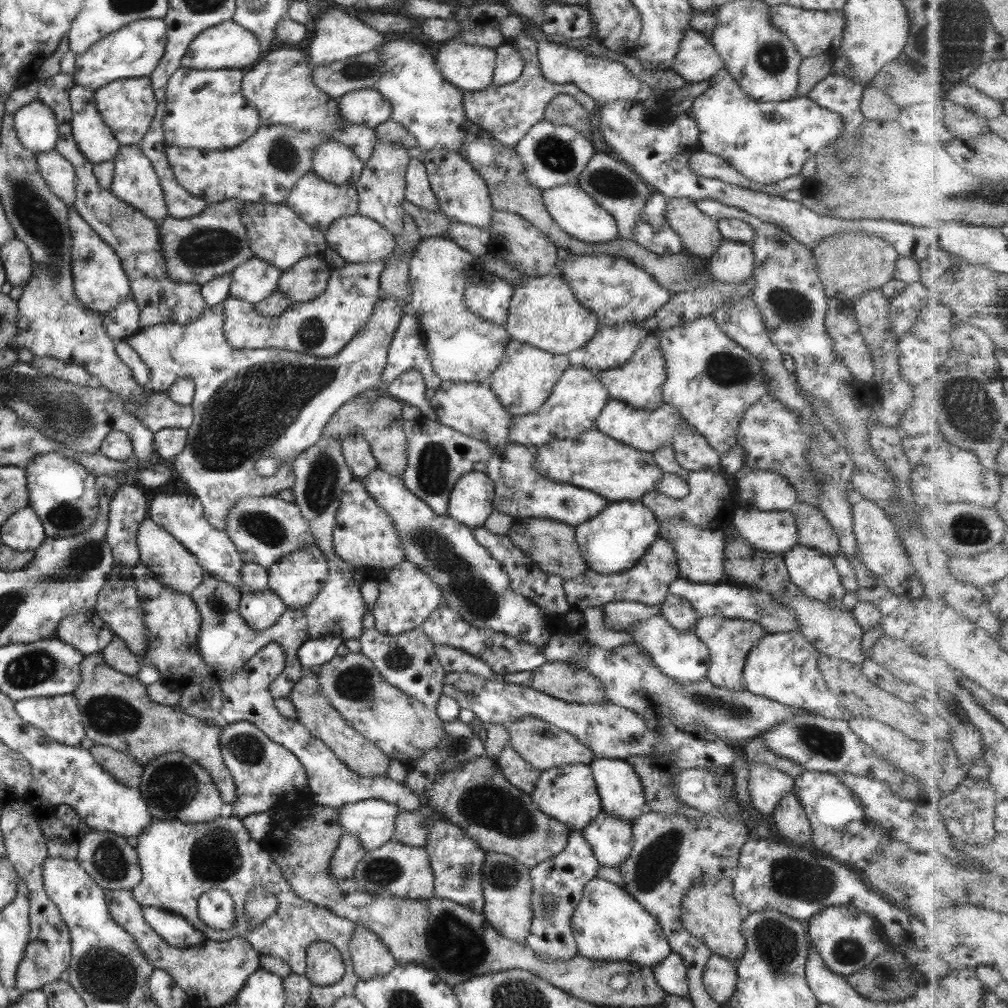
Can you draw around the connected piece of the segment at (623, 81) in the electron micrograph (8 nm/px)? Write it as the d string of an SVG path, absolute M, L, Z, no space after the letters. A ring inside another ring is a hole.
M526 20L526 27L534 32L534 40L537 42L537 58L538 68L542 74L548 79L548 82L554 84L572 84L575 85L581 92L588 93L599 106L602 106L608 101L614 102L616 99L623 101L642 101L653 98L659 98L661 94L648 86L646 82L639 80L628 68L621 62L612 61L610 59L602 59L596 55L588 55L584 51L552 43L545 39L540 33L540 27L535 26L531 20Z

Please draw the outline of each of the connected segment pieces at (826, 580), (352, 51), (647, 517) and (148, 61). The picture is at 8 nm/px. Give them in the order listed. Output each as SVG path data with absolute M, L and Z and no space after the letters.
M797 544L783 553L783 557L791 581L803 590L806 597L840 602L846 594L831 556Z
M334 4L327 10L320 11L321 17L316 23L316 37L310 44L308 50L311 64L318 68L323 64L332 64L339 60L346 60L366 52L377 50L384 42L385 34L370 28L356 16L351 16L346 13L345 9Z
M641 499L608 502L598 514L575 526L575 539L587 567L604 575L628 571L637 566L638 560L646 554L658 536L659 522L655 514L642 504Z
M143 18L101 38L84 54L76 56L75 84L98 90L109 82L150 76L164 56L167 43L166 23L160 18Z

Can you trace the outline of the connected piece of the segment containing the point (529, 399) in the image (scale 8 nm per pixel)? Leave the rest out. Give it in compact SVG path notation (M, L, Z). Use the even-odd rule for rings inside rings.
M510 340L500 366L494 370L487 383L510 414L532 414L548 400L560 375L570 366L568 355L551 354L524 342Z

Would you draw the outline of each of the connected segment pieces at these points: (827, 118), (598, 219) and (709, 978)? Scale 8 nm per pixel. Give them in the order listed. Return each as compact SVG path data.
M720 69L716 71L710 78L707 78L708 88L700 94L700 96L694 98L694 102L690 108L689 113L693 115L699 130L699 141L701 150L708 152L710 154L715 154L716 156L721 156L724 160L727 160L744 178L748 178L752 182L757 182L758 184L776 184L790 176L797 175L800 173L802 165L808 160L808 158L813 157L819 152L821 148L828 147L836 142L837 138L840 136L841 130L843 129L842 117L837 112L832 112L830 109L822 108L820 105L816 104L811 98L808 97L794 97L791 99L784 99L778 102L760 102L750 98L746 95L739 84L732 78L732 75L726 69Z
M566 183L543 190L543 203L548 214L556 221L556 224L566 232L582 242L601 243L618 238L617 222L600 206L590 194L586 194L577 183Z
M713 954L703 972L706 992L718 1004L723 1005L734 994L738 982L736 964L727 958Z

